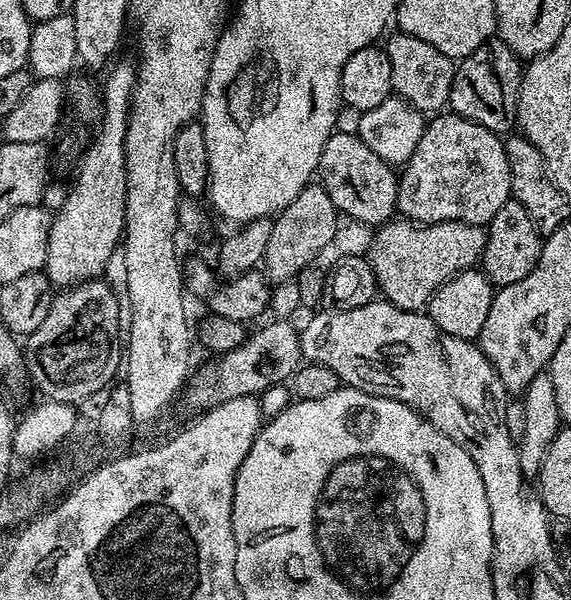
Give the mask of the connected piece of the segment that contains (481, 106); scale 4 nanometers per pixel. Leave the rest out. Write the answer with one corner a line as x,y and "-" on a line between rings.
497,38
487,40
472,55
465,56
455,67
449,111
493,132
509,133
516,124
523,71
523,65
517,54
508,45

